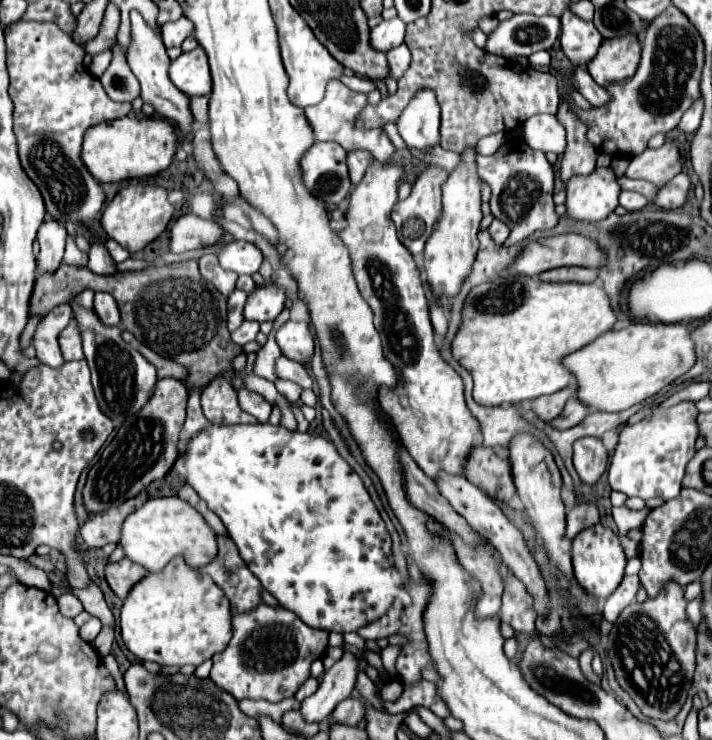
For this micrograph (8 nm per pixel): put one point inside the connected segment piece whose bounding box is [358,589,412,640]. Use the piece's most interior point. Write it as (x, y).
(382, 628)

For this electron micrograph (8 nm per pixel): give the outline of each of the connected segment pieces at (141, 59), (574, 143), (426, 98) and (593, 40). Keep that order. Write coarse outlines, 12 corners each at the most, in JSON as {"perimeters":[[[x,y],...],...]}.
{"perimeters":[[[130,12],[128,64],[140,98],[192,132],[188,98],[168,78],[158,30]],[[564,94],[556,118],[568,132],[560,178],[594,172],[598,152],[586,142],[586,124],[574,120]],[[432,90],[418,92],[398,120],[408,148],[440,144],[440,108]],[[570,8],[560,16],[560,44],[574,64],[596,56],[602,36]]]}

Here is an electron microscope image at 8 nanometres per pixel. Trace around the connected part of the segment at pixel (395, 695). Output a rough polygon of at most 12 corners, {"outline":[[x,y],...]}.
{"outline":[[388,682],[380,690],[382,700],[394,702],[400,698],[402,684]]}

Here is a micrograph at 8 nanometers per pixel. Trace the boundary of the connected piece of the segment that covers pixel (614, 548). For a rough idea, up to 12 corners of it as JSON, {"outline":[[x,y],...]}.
{"outline":[[596,524],[572,540],[574,578],[596,600],[622,582],[618,536]]}

